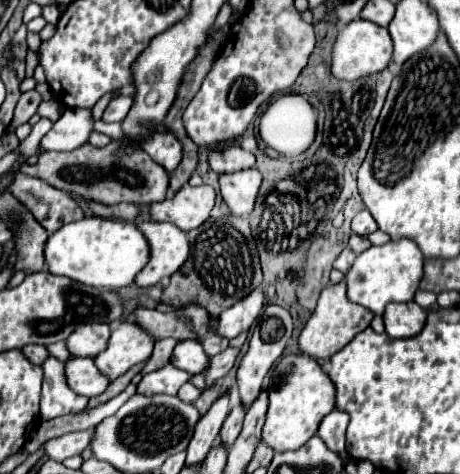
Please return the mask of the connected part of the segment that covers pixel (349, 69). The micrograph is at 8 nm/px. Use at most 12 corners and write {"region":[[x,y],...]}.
{"region":[[356,18],[334,42],[332,74],[360,80],[392,62],[386,28]]}

